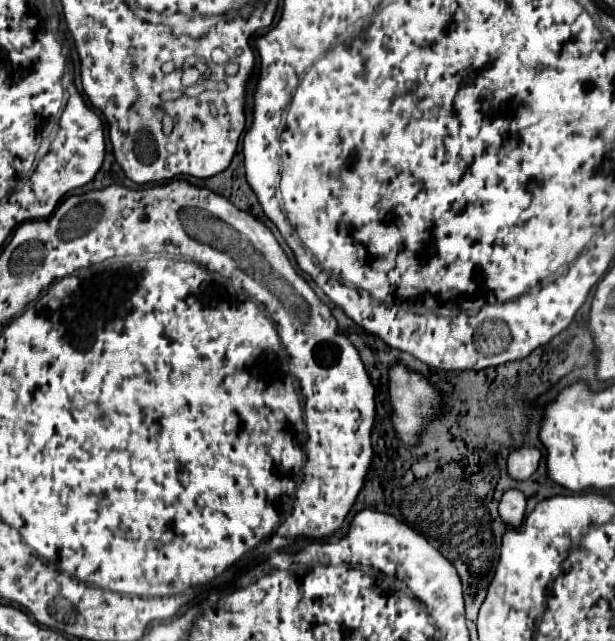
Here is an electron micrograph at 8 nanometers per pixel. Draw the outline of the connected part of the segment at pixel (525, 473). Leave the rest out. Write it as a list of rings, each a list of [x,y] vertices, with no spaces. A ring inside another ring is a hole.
[[[520,447],[512,451],[508,457],[508,475],[516,481],[528,479],[538,469],[540,457],[542,453],[534,447]]]

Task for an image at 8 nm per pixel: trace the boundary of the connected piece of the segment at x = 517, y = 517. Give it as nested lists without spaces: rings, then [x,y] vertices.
[[[512,489],[512,491],[506,491],[500,499],[500,507],[498,507],[498,513],[500,513],[500,519],[512,527],[512,529],[520,529],[522,521],[524,521],[524,511],[526,511],[526,499],[520,491]]]

